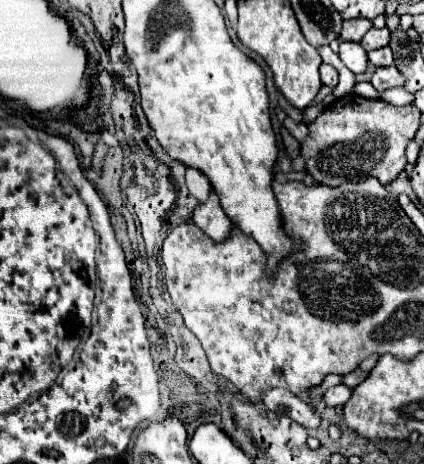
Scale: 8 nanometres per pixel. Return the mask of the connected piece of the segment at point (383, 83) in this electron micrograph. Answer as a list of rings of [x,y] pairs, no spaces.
[[[387,66],[387,68],[377,68],[373,78],[371,78],[371,84],[383,92],[383,90],[389,90],[389,88],[395,88],[395,86],[403,86],[405,84],[405,76],[395,68],[395,66]]]

